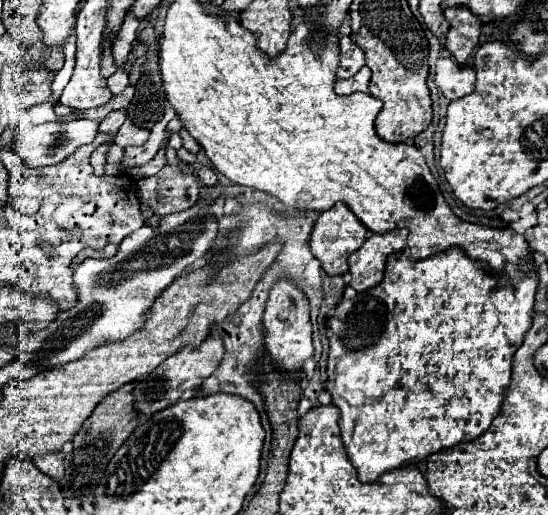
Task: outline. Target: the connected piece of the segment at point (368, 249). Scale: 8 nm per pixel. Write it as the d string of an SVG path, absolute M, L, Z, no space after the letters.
M394 229L386 233L372 233L364 245L348 257L350 263L350 287L356 291L368 291L376 287L384 277L386 257L406 247L406 229Z

